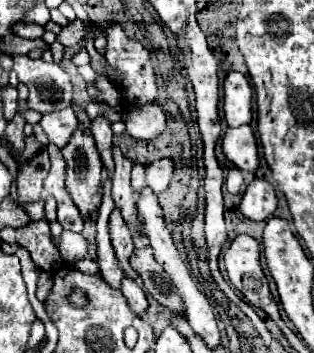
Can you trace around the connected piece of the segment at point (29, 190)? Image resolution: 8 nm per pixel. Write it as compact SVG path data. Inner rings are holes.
M26 137L26 149L20 159L20 171L16 175L18 199L22 203L34 203L42 195L42 185L50 169L48 149L34 137Z

